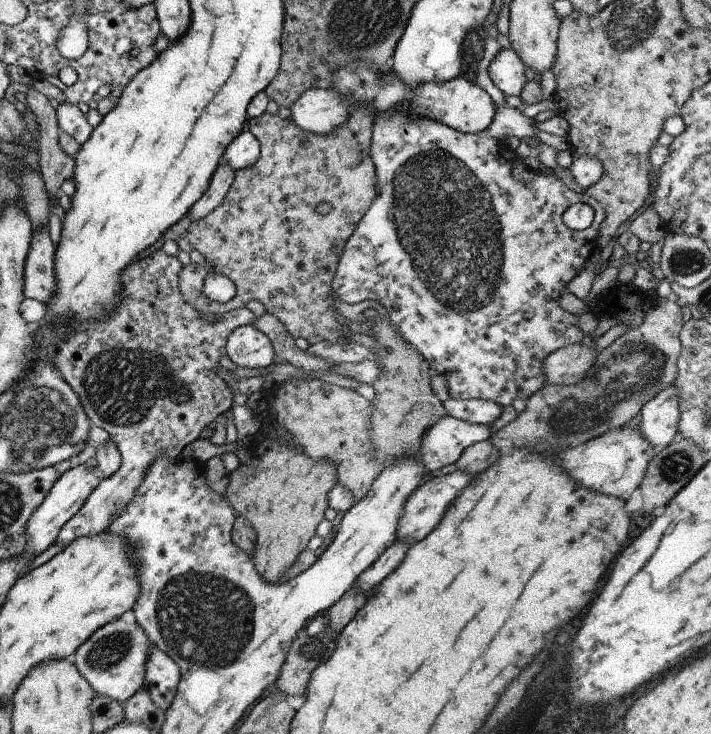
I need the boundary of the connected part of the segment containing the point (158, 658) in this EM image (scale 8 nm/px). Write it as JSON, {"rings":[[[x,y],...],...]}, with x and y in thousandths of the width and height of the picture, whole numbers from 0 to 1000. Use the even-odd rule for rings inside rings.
{"rings":[[[210,875],[210,894],[201,916],[203,937],[215,959],[232,969],[241,959],[252,926],[250,907],[215,875]]]}

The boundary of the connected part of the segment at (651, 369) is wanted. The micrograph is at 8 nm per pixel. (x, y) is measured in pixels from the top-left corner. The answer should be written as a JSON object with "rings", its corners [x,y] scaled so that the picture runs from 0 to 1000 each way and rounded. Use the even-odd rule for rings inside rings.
{"rings":[[[947,403],[924,405],[914,411],[899,444],[885,448],[840,481],[837,496],[828,501],[827,510],[823,510],[817,520],[806,525],[764,525],[764,529],[738,546],[738,557],[716,578],[706,580],[705,586],[692,590],[685,602],[693,605],[703,619],[716,619],[722,612],[741,608],[755,616],[769,613],[772,608],[781,612],[809,610],[855,586],[882,578],[913,544],[930,534],[935,526],[947,523],[949,518],[951,490],[958,477],[955,454],[959,446],[959,428],[955,420],[955,411]]]}

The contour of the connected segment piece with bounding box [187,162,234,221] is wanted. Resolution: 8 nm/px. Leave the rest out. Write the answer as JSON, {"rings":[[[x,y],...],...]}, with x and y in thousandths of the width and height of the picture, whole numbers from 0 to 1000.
{"rings":[[[308,222],[294,244],[291,256],[264,286],[266,292],[263,294],[266,294],[266,300],[280,300],[280,297],[294,292],[304,281],[308,281],[315,264],[322,259],[322,253],[328,248],[328,241],[329,233],[319,223]]]}

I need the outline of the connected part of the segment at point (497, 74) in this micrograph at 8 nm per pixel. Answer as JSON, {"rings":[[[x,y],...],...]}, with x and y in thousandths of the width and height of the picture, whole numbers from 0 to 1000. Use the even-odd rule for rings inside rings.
{"rings":[[[702,65],[692,83],[685,91],[686,104],[691,112],[706,125],[709,131],[729,131],[733,120],[740,113],[738,98],[740,90],[733,84],[733,80],[722,71],[722,67]]]}

